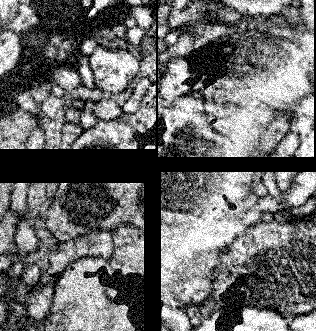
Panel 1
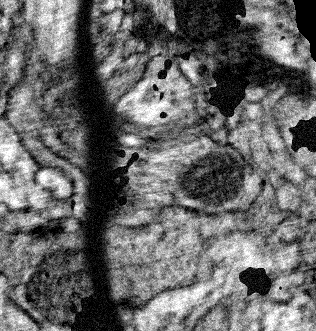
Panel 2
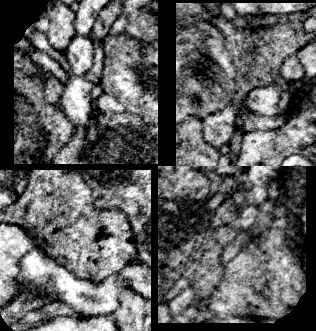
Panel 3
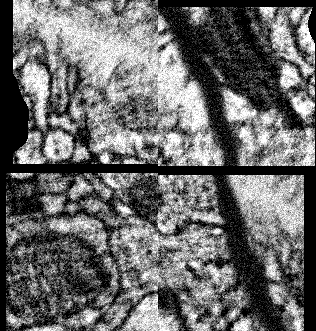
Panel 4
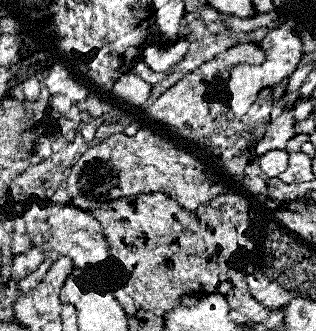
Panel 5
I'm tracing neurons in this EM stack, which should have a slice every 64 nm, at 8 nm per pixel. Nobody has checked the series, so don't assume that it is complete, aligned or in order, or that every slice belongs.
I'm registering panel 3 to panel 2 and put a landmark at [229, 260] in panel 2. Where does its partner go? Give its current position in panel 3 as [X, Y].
[114, 295]

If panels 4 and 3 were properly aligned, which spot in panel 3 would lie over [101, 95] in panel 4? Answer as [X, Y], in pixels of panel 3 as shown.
[141, 50]

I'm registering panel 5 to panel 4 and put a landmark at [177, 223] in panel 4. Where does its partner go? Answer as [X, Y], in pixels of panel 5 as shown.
[176, 195]

